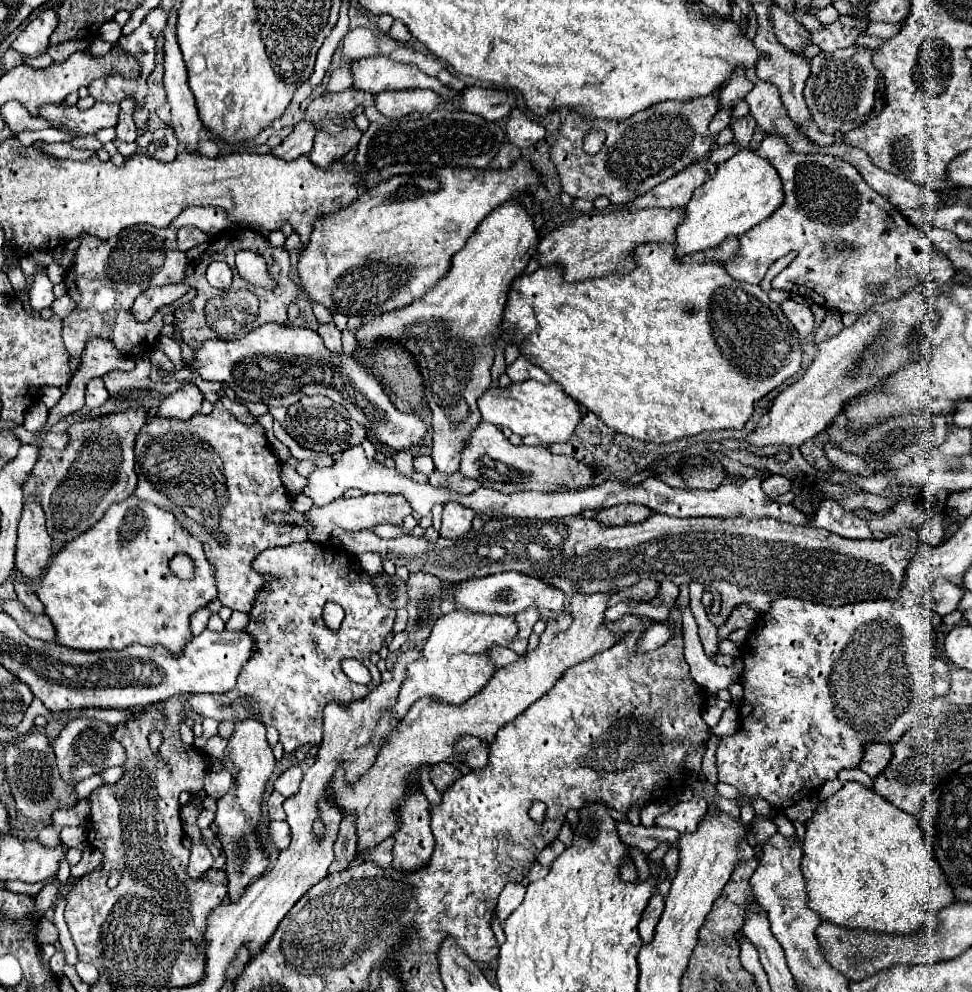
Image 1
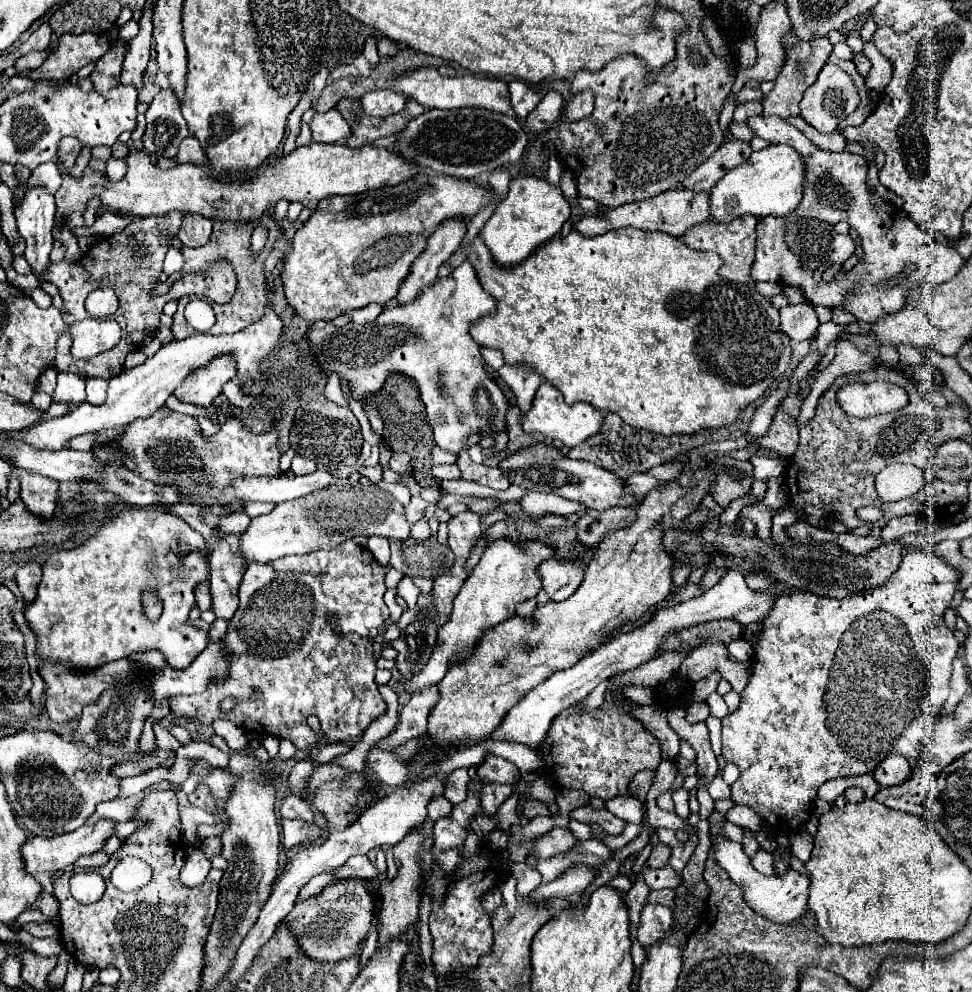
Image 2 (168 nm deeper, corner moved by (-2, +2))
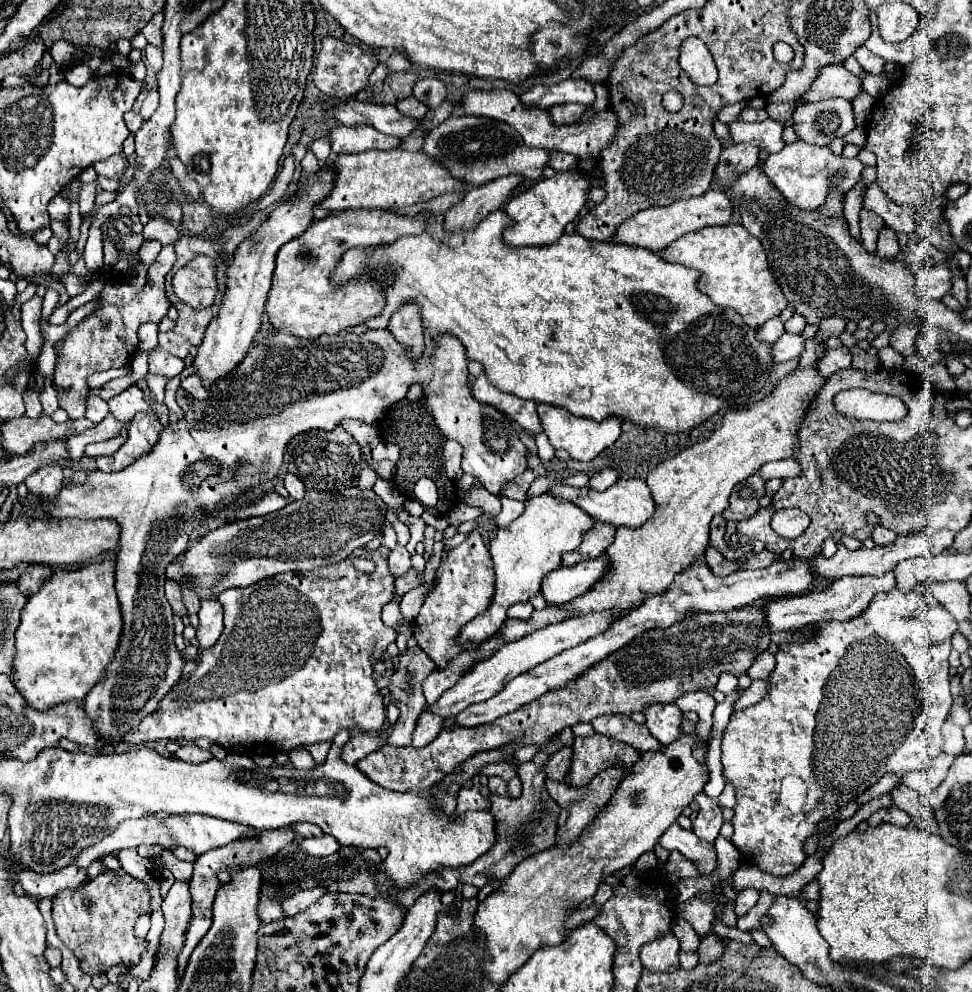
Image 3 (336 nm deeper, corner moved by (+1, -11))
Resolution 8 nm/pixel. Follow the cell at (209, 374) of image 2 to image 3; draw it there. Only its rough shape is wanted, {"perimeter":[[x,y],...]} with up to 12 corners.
{"perimeter":[[317,172],[279,204],[227,270],[221,310],[191,364],[205,388],[231,374],[263,322],[283,244],[331,190]]}

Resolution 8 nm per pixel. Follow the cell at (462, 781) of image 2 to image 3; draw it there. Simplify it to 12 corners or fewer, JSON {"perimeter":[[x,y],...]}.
{"perimeter":[[477,786],[461,788],[457,812],[487,810],[489,802]]}

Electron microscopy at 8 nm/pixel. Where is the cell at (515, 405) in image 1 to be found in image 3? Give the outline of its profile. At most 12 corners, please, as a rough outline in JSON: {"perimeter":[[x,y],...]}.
{"perimeter":[[537,404],[555,450],[593,460],[621,434],[615,416],[595,422]]}

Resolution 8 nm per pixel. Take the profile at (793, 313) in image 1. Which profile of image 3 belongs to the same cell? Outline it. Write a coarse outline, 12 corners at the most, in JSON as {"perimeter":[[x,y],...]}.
{"perimeter":[[785,332],[773,344],[775,362],[799,358],[805,350],[803,332]]}

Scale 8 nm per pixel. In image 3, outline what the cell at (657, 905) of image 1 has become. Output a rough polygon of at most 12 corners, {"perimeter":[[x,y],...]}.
{"perimeter":[[673,932],[641,948],[651,972],[679,968],[679,940]]}

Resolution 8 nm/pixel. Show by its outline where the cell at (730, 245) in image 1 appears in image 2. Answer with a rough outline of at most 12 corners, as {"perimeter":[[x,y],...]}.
{"perimeter":[[756,217],[730,225],[708,219],[680,237],[694,251],[718,253],[720,277],[754,285]]}

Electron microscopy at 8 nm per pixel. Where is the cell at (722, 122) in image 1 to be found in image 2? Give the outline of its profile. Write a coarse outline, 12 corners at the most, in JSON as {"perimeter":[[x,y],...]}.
{"perimeter":[[742,87],[738,103],[762,99],[760,87]]}

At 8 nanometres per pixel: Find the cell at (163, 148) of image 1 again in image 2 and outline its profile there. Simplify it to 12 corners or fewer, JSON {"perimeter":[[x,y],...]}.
{"perimeter":[[172,89],[146,111],[144,153],[174,159],[188,125]]}

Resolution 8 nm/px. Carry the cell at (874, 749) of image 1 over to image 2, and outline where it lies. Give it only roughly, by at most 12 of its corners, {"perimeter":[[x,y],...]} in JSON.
{"perimeter":[[900,755],[886,757],[874,771],[882,787],[908,781],[912,765]]}

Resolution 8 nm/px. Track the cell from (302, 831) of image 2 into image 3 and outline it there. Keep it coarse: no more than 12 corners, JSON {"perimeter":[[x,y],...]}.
{"perimeter":[[331,836],[303,838],[299,850],[309,856],[331,856],[339,842]]}

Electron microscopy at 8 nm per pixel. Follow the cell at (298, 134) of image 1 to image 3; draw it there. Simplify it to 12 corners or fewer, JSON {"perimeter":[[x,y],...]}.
{"perimeter":[[335,126],[333,154],[393,150],[399,138],[371,126]]}

